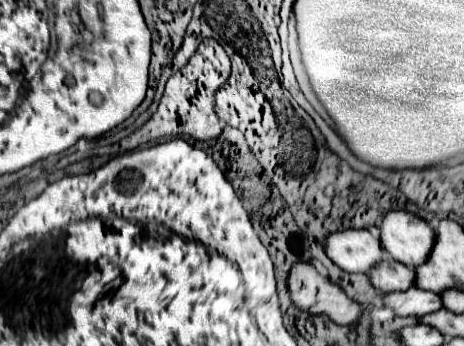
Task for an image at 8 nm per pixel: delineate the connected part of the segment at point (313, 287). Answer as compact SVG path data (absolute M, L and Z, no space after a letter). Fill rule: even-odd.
M295 264L289 276L291 298L297 306L311 314L327 314L341 326L355 324L363 306L353 302L345 292L329 278L321 276L311 264Z

